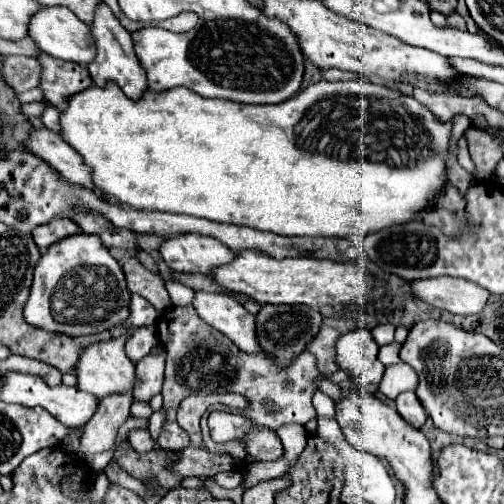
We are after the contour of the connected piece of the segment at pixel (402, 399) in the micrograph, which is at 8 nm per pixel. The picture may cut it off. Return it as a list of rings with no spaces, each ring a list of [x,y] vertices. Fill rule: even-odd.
[[[406,391],[406,393],[400,393],[396,399],[396,411],[400,413],[400,417],[410,423],[414,429],[420,429],[426,421],[426,415],[424,415],[424,407],[422,403],[418,403],[418,397],[416,393],[412,391]]]

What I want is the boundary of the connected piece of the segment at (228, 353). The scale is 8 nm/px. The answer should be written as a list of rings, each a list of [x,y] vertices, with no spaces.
[[[192,305],[172,307],[170,311],[164,311],[156,327],[158,339],[160,343],[164,343],[164,349],[168,353],[166,379],[162,389],[166,421],[156,441],[162,449],[184,449],[190,443],[188,433],[176,423],[176,409],[180,401],[192,393],[240,393],[248,399],[250,407],[256,407],[256,411],[246,409],[246,417],[274,431],[284,423],[306,425],[306,421],[316,419],[312,395],[318,389],[316,381],[322,377],[322,373],[318,371],[316,359],[311,353],[305,351],[286,368],[279,367],[264,352],[248,355],[240,351],[226,335],[214,331],[208,323],[202,323]]]

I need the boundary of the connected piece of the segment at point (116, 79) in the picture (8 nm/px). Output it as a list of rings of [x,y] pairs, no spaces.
[[[100,3],[100,7],[96,9],[94,23],[90,25],[90,29],[92,29],[92,35],[94,35],[94,41],[96,41],[96,49],[98,49],[94,63],[88,65],[88,71],[90,71],[90,77],[94,79],[94,83],[98,87],[106,87],[106,83],[112,81],[112,83],[116,83],[122,89],[122,93],[126,97],[130,97],[130,99],[142,99],[142,95],[148,89],[146,71],[144,71],[142,63],[136,57],[130,33],[120,25],[120,21],[110,11],[110,7],[106,7],[104,3]]]

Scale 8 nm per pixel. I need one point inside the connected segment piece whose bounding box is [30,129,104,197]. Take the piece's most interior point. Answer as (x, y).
(46, 144)

